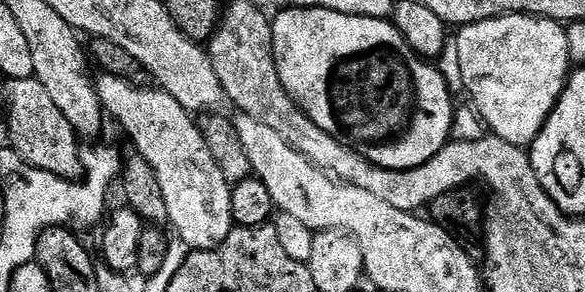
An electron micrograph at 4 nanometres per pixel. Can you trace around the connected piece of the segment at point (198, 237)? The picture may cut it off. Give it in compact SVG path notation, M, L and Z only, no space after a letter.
M104 72L98 80L95 81L95 90L99 92L99 98L103 104L106 116L111 117L128 133L129 136L135 140L134 148L137 152L148 161L149 167L153 169L157 177L157 182L160 184L161 193L165 199L165 208L168 211L168 219L170 228L175 228L174 236L178 240L182 241L184 246L188 250L194 251L196 249L212 249L214 245L220 245L224 239L231 234L233 228L233 211L231 210L231 187L232 182L227 180L227 176L223 173L223 169L217 163L217 159L209 151L209 147L206 145L206 139L204 137L204 130L195 126L196 118L192 114L188 113L185 107L181 107L181 103L177 103L177 99L173 99L173 95L164 93L162 89L158 87L144 87L141 85L135 85L133 82L129 82L125 77L118 77L115 74L109 74Z

